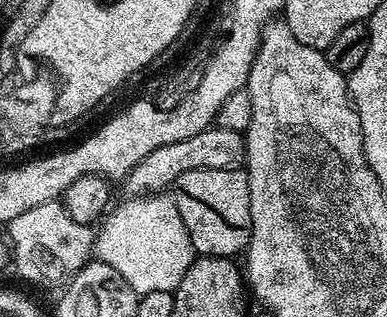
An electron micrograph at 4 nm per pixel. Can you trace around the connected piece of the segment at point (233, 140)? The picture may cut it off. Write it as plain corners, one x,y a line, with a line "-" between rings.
217,124
210,126
204,132
196,132
196,136
188,136
188,140
176,140
176,144
164,144
164,148
156,148
156,152
148,152
136,168
124,179
126,194
141,196
151,192
166,192
173,187
174,182
184,172
193,170
243,169
246,161
246,139
243,131
224,128

